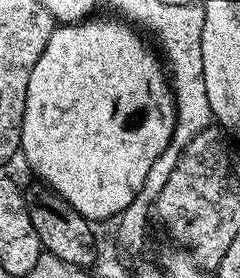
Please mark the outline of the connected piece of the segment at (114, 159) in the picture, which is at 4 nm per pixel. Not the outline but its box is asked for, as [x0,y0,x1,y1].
[19,18,173,222]

